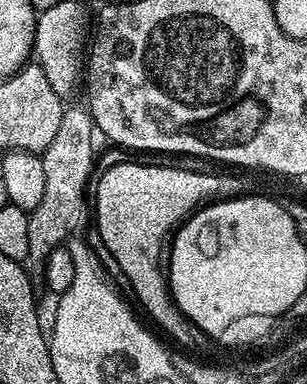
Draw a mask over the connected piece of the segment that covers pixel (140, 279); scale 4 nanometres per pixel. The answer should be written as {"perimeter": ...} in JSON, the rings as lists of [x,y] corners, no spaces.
{"perimeter":[[[130,159],[111,167],[95,181],[97,233],[106,251],[113,256],[118,271],[125,276],[130,291],[137,296],[146,315],[171,340],[178,341],[182,345],[178,346],[185,351],[207,348],[211,345],[211,337],[193,324],[191,318],[177,306],[173,290],[169,288],[167,254],[171,249],[171,238],[194,210],[238,196],[240,179],[225,176],[179,171],[175,167],[152,163],[140,165],[136,159]]]}

